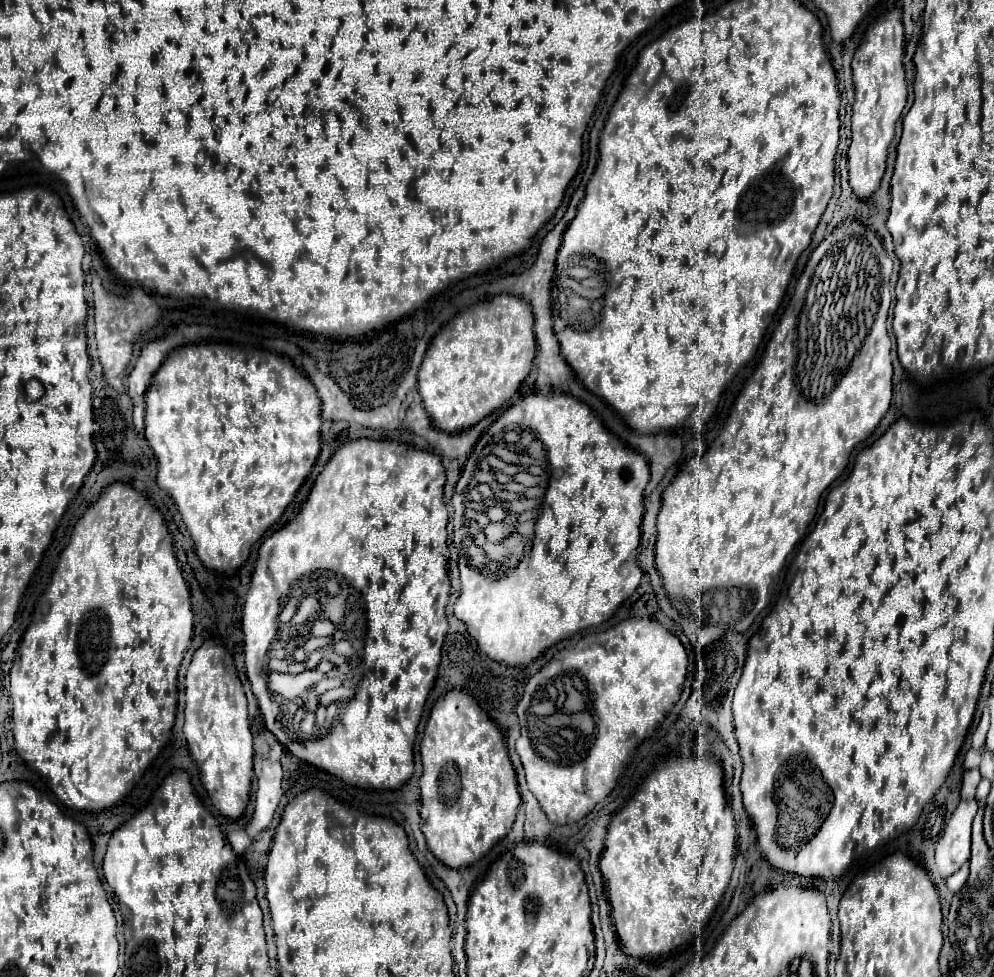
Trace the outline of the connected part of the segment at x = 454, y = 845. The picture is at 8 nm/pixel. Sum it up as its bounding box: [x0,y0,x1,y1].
[420,688,520,868]

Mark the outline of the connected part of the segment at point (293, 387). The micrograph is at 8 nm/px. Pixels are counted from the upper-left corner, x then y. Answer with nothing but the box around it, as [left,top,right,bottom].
[144,340,322,574]

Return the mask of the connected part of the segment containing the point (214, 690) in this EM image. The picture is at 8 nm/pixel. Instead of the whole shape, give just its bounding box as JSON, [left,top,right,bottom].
[184,640,252,818]

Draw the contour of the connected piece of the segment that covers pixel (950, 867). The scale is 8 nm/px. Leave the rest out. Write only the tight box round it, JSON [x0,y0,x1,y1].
[936,800,978,878]

